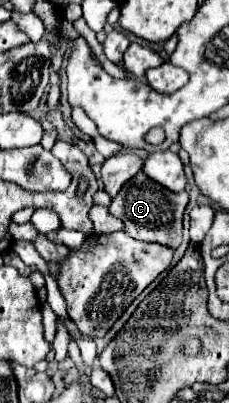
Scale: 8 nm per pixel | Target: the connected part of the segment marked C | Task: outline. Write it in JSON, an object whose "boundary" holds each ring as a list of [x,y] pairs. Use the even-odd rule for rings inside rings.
{"boundary":[[[144,173],[132,177],[126,187],[120,189],[108,211],[124,223],[124,231],[140,241],[160,243],[164,247],[176,249],[182,243],[182,215],[188,205],[188,193],[172,193],[166,187],[158,185]]]}

